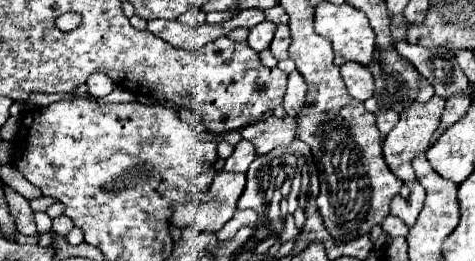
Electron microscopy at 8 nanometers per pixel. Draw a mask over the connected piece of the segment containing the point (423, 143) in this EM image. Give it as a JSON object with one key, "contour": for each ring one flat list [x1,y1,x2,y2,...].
{"contour":[[433,97,431,101,427,103,411,103,409,107,405,107,401,113,399,113,399,121,397,125,389,131,389,135,385,137,383,141,383,157,389,165,389,169,403,181,403,183,413,183,415,181,415,173,413,173,413,167,411,167,411,161,417,153,425,151,429,147,429,141,431,141,431,135,435,133,435,129,439,127,439,117,441,117,441,111,445,107,445,99,443,97]]}

